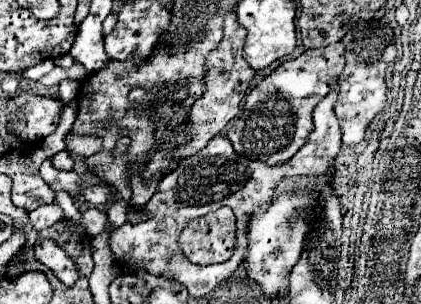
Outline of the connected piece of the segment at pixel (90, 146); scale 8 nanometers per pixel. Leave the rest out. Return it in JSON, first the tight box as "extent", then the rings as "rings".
{"extent":[66,133,100,157],"rings":[[[68,133],[66,135],[66,145],[68,145],[68,151],[78,155],[78,157],[88,157],[92,153],[96,153],[100,149],[100,139],[98,137],[80,137],[80,135],[72,135]]]}

